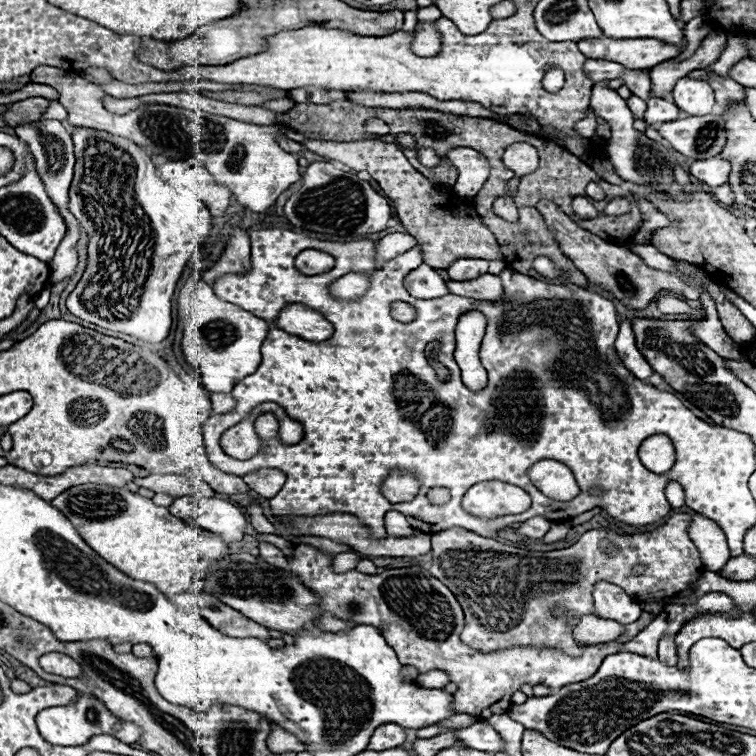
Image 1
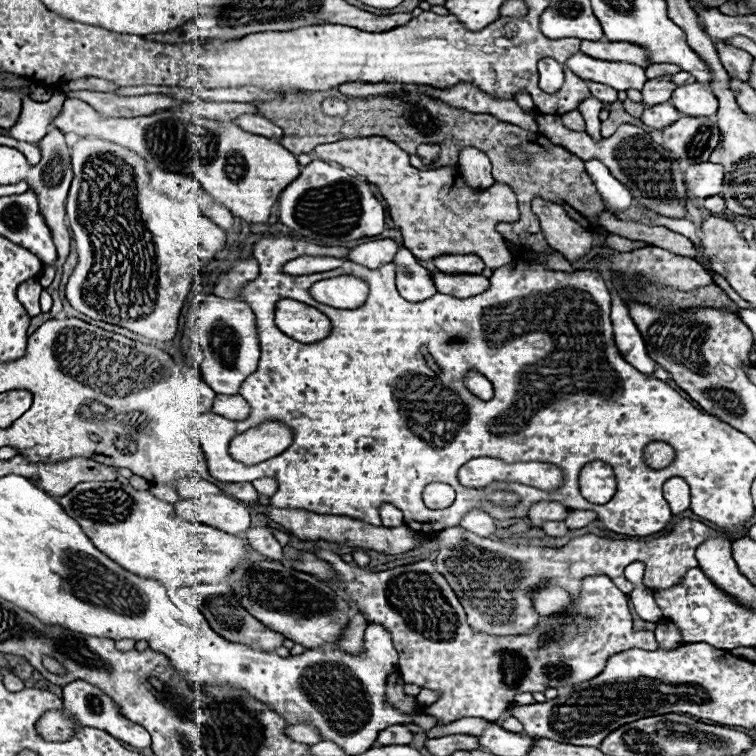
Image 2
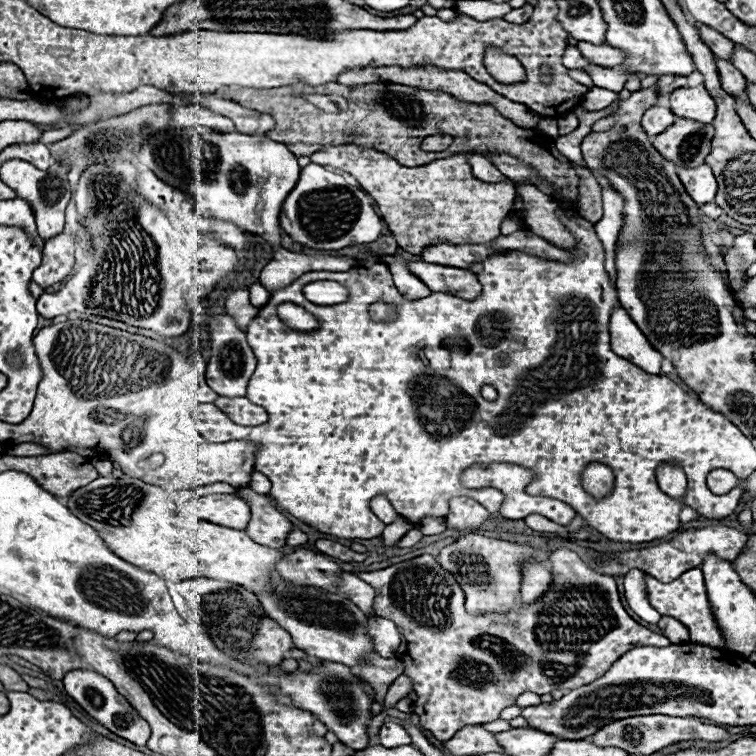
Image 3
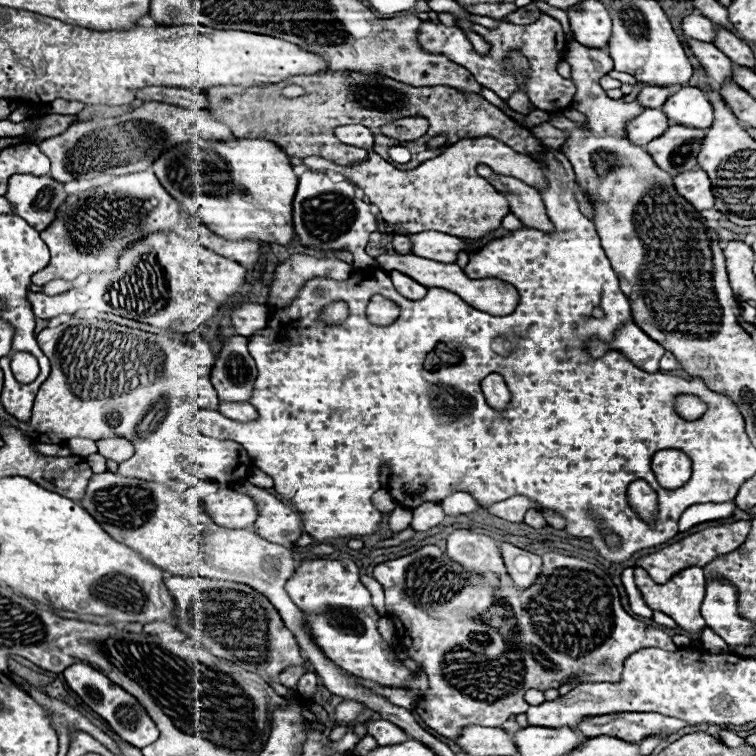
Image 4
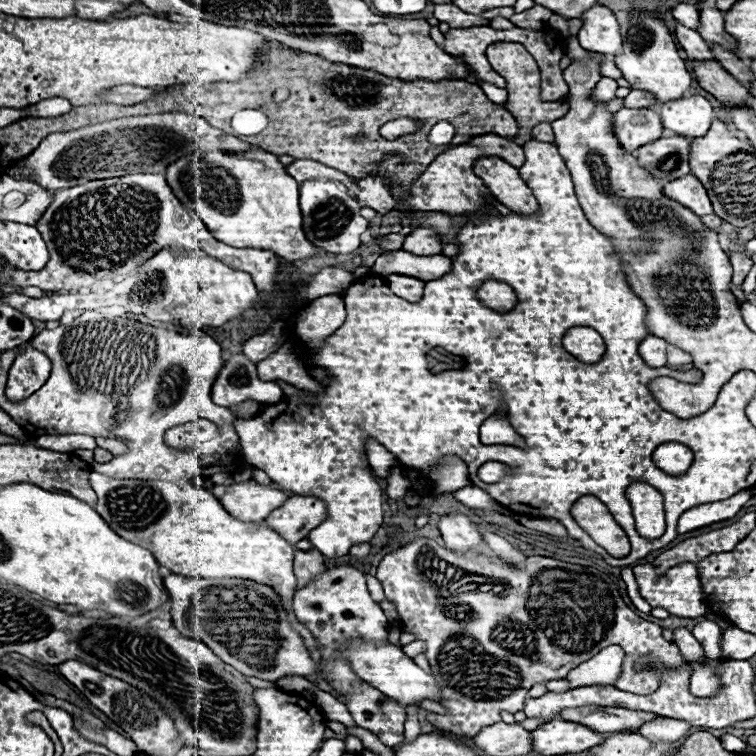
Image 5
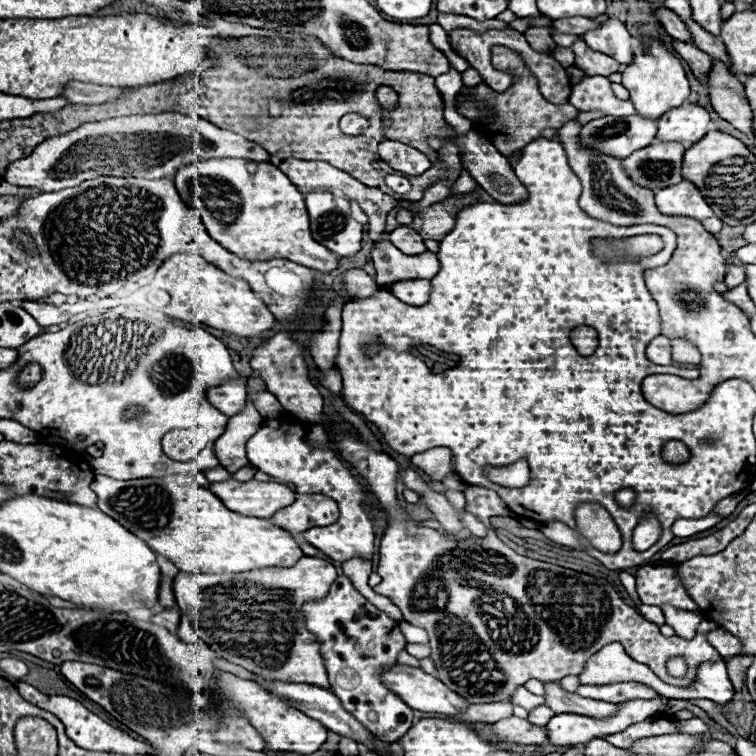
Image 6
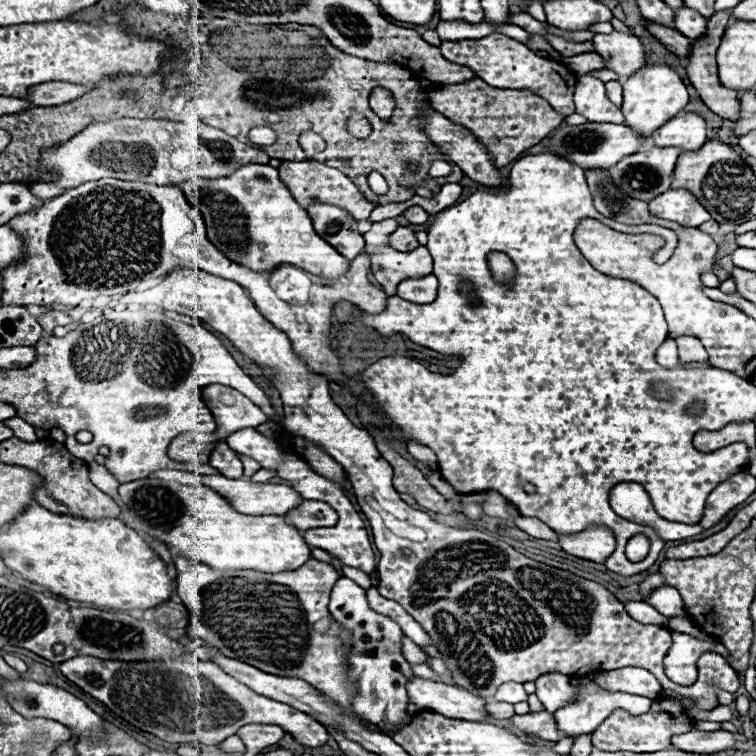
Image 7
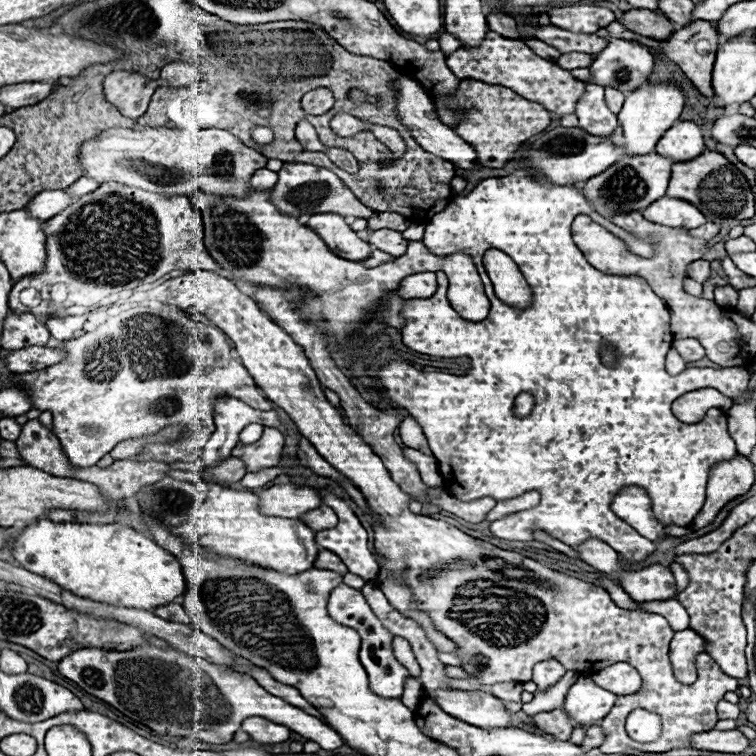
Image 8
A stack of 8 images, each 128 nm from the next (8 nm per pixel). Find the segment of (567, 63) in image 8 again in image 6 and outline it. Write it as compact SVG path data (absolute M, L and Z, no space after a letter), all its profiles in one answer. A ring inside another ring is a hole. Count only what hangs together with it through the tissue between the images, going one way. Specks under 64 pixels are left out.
M576 40L570 48L576 54L574 66L576 68L584 68L590 76L594 76L594 74L598 74L598 76L610 76L614 72L620 72L620 62L618 60L614 60L608 54L590 50L582 40Z

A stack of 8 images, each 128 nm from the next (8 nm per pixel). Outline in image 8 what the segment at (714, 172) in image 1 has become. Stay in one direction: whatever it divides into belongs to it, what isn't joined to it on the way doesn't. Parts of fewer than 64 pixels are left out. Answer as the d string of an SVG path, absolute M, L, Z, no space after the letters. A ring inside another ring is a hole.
M664 196L652 202L642 214L646 220L652 220L664 226L680 226L688 230L700 224L706 224L706 216L694 204L680 198L670 198L670 196Z

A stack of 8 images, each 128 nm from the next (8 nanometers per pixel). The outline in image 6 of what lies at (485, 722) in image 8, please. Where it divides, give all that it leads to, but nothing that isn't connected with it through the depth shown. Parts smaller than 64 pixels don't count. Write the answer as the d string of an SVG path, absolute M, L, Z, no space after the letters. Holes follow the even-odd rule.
M396 662L380 672L380 680L410 708L420 712L438 712L454 716L468 708L468 700L456 696L456 692L444 686L438 678L422 672L416 666Z

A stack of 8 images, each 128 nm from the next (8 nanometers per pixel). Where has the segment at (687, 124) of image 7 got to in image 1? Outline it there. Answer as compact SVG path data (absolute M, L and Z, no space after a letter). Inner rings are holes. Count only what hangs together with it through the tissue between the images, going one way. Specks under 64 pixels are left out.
M684 76L676 82L672 96L676 106L692 116L710 114L716 104L710 84L706 80L696 80L690 76Z

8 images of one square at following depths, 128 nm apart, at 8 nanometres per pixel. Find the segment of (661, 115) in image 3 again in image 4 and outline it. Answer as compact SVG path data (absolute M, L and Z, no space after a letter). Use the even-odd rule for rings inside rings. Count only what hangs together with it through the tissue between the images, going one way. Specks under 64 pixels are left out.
M646 108L638 118L634 118L628 124L628 134L630 134L632 142L646 146L650 140L664 134L668 126L670 126L670 120L668 120L668 116L664 116L662 110Z

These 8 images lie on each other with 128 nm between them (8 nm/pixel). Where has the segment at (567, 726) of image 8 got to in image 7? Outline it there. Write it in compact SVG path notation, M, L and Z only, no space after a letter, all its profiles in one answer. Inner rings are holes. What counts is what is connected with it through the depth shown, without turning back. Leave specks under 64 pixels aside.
M538 712L538 714L526 714L526 716L512 716L512 726L522 730L528 736L538 736L542 740L558 742L558 728L554 722L554 716L550 712Z

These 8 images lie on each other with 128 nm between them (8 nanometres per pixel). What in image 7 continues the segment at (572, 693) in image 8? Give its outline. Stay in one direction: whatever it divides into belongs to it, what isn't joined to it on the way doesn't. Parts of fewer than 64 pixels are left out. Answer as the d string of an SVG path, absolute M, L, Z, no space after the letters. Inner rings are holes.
M580 678L578 692L580 692L578 702L572 702L572 704L568 704L568 706L554 712L554 720L556 720L558 730L564 736L572 736L572 738L582 736L582 734L592 734L614 710L626 710L630 716L642 716L650 710L652 702L654 702L654 700L644 698L644 696L622 694L622 692L604 692L604 690L596 688L596 684L592 684L592 680L588 680L588 678Z

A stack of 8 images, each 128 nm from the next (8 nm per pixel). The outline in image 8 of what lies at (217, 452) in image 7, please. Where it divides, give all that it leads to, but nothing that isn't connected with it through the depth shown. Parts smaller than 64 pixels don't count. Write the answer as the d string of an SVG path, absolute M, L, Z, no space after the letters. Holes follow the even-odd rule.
M226 458L220 462L220 466L210 466L204 470L202 478L206 482L217 484L233 484L239 482L246 474L246 466L238 458Z

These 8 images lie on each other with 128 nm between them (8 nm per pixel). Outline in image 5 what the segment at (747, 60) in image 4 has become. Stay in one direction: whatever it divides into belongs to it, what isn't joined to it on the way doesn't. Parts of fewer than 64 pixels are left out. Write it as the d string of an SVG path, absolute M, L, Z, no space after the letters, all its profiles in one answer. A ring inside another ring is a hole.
M702 8L700 10L700 36L708 40L708 44L718 44L728 52L736 52L736 40L724 30L724 14L716 8Z

